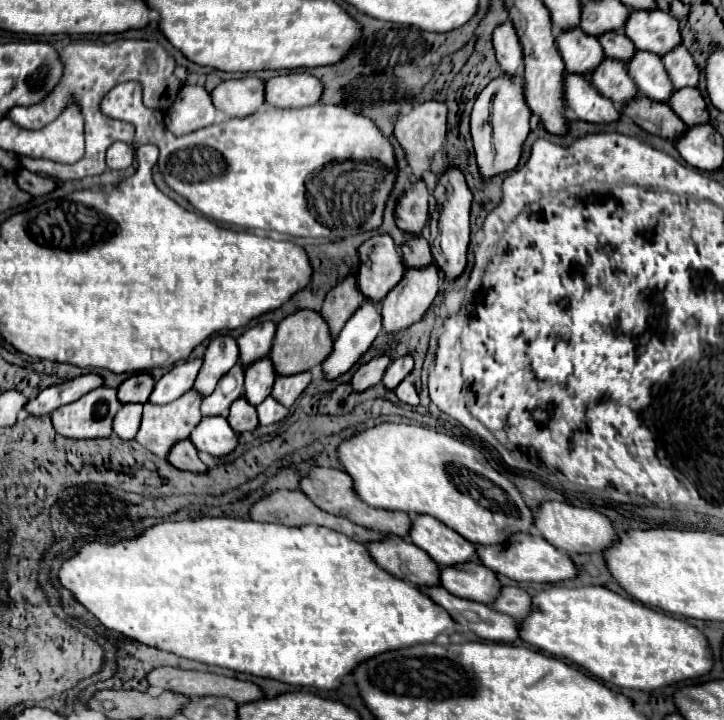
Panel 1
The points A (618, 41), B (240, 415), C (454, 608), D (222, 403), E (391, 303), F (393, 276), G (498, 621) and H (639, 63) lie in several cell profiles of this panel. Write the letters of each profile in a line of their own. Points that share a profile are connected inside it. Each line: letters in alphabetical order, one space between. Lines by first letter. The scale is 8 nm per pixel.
A
B
C G
D
E
F
H

